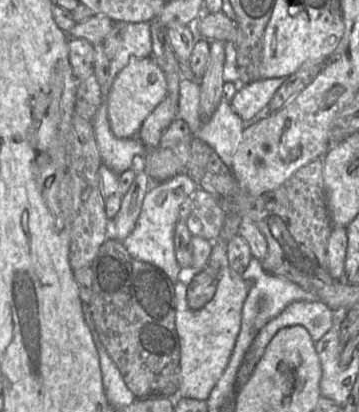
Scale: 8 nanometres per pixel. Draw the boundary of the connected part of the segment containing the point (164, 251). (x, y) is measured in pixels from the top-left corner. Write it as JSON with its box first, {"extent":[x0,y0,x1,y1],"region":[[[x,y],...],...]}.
{"extent":[121,172,198,285],"region":[[[185,172],[164,182],[152,184],[143,200],[134,230],[121,241],[133,258],[162,269],[173,283],[181,280],[188,285],[195,274],[192,268],[182,269],[178,264],[175,256],[174,233],[179,221],[180,206],[196,189],[198,187]]]}

